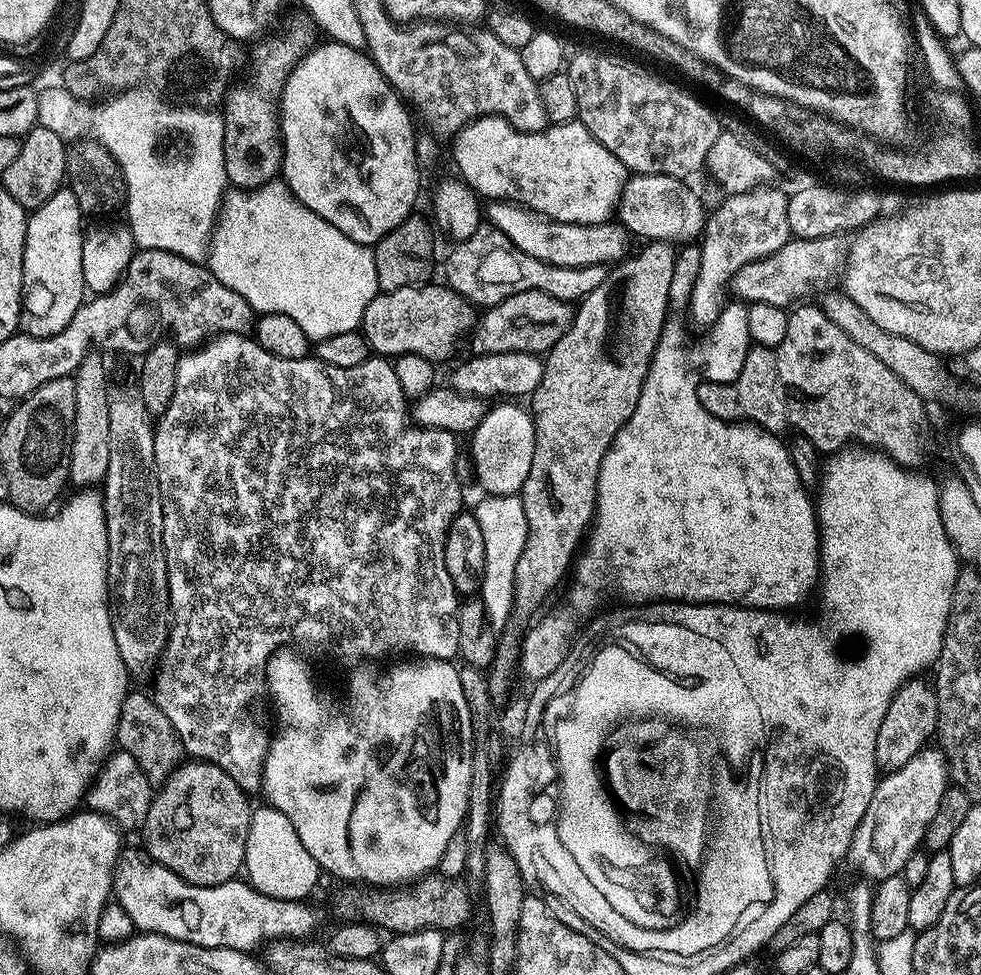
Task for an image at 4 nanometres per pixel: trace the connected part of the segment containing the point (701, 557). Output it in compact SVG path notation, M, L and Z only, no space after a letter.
M650 362L638 406L634 414L618 430L598 474L596 487L596 514L594 523L586 536L586 547L579 553L574 564L576 581L572 584L572 600L584 608L592 608L603 596L617 596L625 605L644 606L655 600L680 600L684 604L735 604L741 608L767 608L769 610L792 610L808 596L808 591L817 587L820 578L820 529L816 523L816 509L809 489L798 478L798 470L788 452L788 444L756 422L727 424L723 415L712 412L700 401L696 393L697 377L682 373L677 368L665 367L662 363Z

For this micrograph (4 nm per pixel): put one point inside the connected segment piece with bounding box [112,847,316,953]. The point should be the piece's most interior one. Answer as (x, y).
(235, 915)

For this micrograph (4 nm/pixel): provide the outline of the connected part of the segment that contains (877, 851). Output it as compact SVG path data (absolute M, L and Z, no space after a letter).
M925 750L918 753L906 766L898 770L881 775L876 781L876 789L870 798L870 806L866 806L866 814L862 818L860 825L854 830L852 844L848 847L847 859L852 859L852 864L861 872L864 877L872 882L885 880L888 876L895 876L903 873L904 867L908 864L908 859L916 852L916 847L921 847L926 826L930 824L930 818L938 810L938 806L944 793L950 787L950 778L947 774L944 757L939 751Z

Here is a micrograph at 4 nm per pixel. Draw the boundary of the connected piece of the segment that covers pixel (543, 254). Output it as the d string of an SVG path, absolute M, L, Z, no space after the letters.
M506 200L489 203L486 208L486 220L491 227L502 230L502 234L506 234L506 238L510 238L510 242L514 242L518 250L522 250L522 254L530 254L530 258L538 258L538 262L554 266L615 266L630 252L630 233L619 222L567 224L551 220L548 216L538 214L533 208L525 208L523 204L513 204Z

